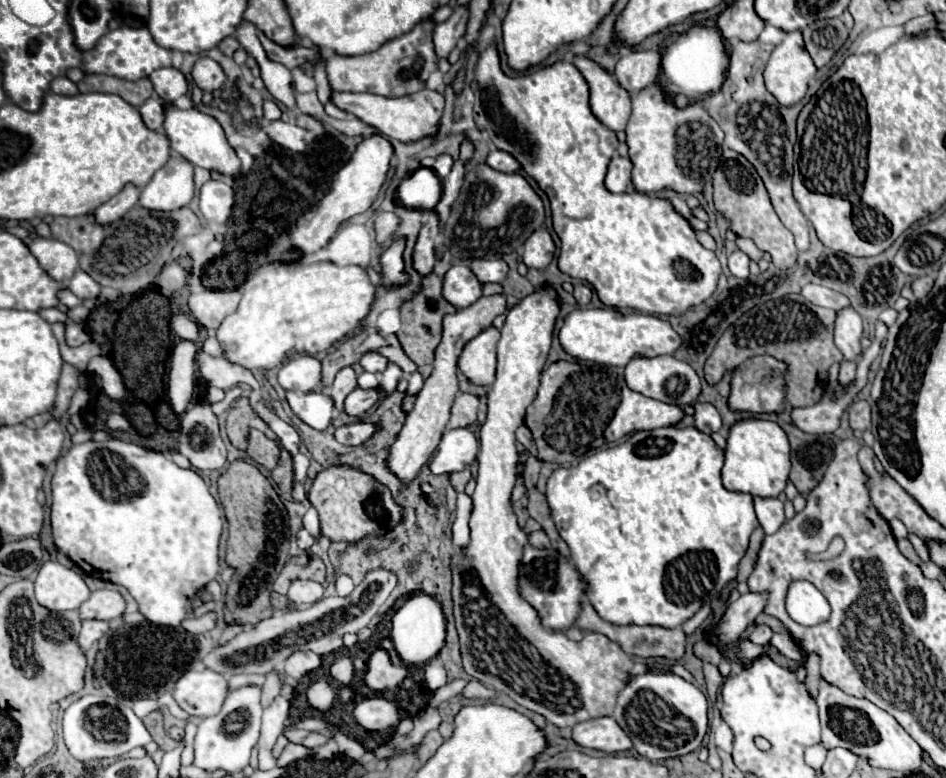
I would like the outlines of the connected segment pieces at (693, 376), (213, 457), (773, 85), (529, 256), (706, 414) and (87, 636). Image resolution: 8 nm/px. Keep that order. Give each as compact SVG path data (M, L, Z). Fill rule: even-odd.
M656 356L654 360L646 360L646 358L634 358L628 366L626 366L626 384L630 390L636 390L648 398L666 402L666 404L676 404L680 408L694 404L700 398L700 376L696 374L696 370L674 358L674 356Z
M198 402L180 414L180 436L178 450L190 460L196 470L216 470L226 466L226 446L218 432L218 418L210 410L210 404Z
M788 32L782 44L778 44L766 64L764 82L768 92L790 108L798 104L808 90L808 82L814 78L816 66L804 48L800 32Z
M538 228L524 242L524 264L528 268L546 268L554 256L554 242L546 228Z
M694 404L696 408L696 416L694 416L694 426L700 430L700 432L706 432L706 434L712 434L712 432L718 432L720 426L722 426L722 420L720 420L720 414L718 410L712 406L712 404Z
M84 620L82 622L82 632L80 632L80 638L78 638L80 648L88 650L94 642L98 642L106 634L108 624L110 624L108 620Z

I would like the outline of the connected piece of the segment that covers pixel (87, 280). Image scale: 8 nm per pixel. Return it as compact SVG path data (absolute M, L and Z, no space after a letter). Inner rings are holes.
M76 270L76 274L66 282L66 286L78 298L96 298L100 292L100 286L82 270Z

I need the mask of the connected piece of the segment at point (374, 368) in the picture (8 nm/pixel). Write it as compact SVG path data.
M366 352L366 354L360 358L360 366L362 366L366 372L382 374L382 372L388 368L388 358L384 358L384 356L378 354L378 352Z

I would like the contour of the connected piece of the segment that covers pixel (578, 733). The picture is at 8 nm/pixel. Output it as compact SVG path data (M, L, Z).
M598 716L576 724L572 738L578 746L596 748L602 752L620 752L632 748L630 738L612 716Z

